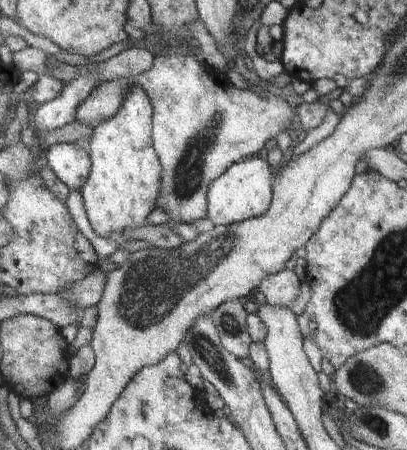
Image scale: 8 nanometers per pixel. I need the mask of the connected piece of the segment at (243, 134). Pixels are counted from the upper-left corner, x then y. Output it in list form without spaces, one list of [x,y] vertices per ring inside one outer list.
[[[178,54],[157,56],[150,70],[134,79],[138,82],[153,103],[153,142],[156,154],[162,164],[162,192],[159,207],[175,222],[192,224],[206,219],[208,203],[206,190],[209,183],[224,174],[232,164],[239,162],[263,149],[264,144],[274,139],[278,132],[295,126],[295,108],[289,106],[279,96],[265,94],[260,98],[250,89],[238,90],[229,82],[223,83],[206,72],[194,55]]]

